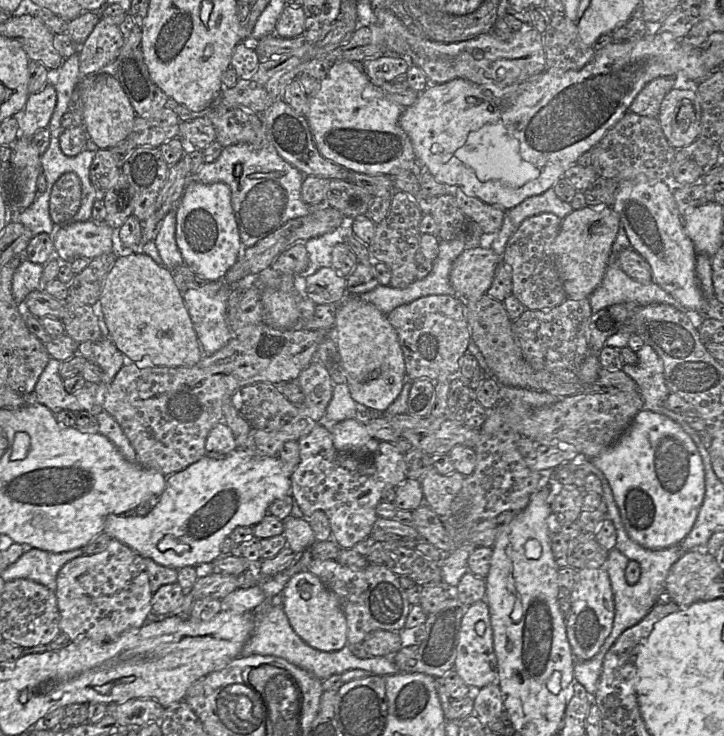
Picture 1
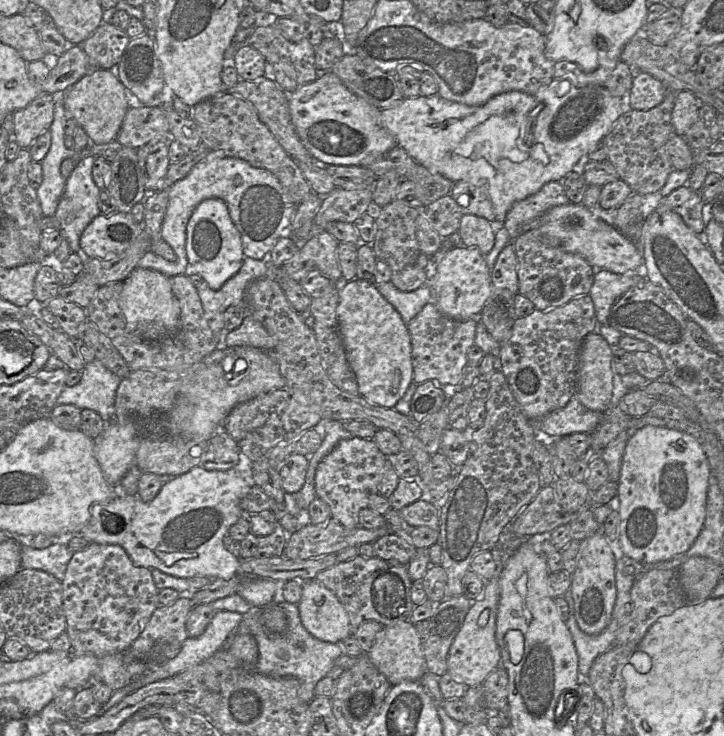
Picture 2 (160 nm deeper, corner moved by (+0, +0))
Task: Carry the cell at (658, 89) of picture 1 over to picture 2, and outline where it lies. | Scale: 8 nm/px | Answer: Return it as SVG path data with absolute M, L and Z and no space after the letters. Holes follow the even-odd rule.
M635 72L629 92L629 105L633 110L648 111L659 105L665 98L668 88L645 72Z

